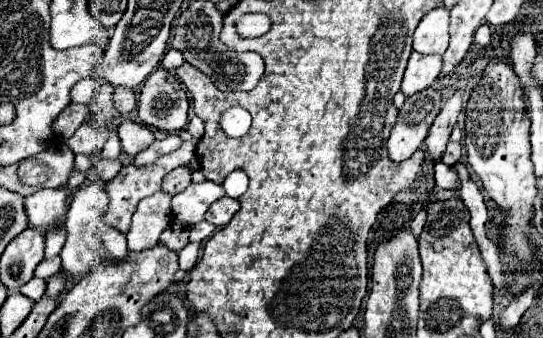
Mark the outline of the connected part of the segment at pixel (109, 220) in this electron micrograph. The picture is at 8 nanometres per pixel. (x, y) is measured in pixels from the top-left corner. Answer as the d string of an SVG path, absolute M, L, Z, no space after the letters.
M184 142L178 152L174 154L166 154L162 158L158 158L158 162L150 164L150 166L144 166L144 168L136 168L134 164L128 164L128 166L122 166L122 170L118 172L118 176L114 180L110 180L106 184L106 194L110 198L110 204L108 204L108 212L104 216L104 222L116 230L120 230L122 234L126 234L130 230L130 220L132 220L132 214L138 206L138 202L150 194L156 194L162 190L162 182L164 182L164 176L168 172L172 172L174 168L178 166L184 166L186 162L190 162L192 158L196 156L196 142Z

